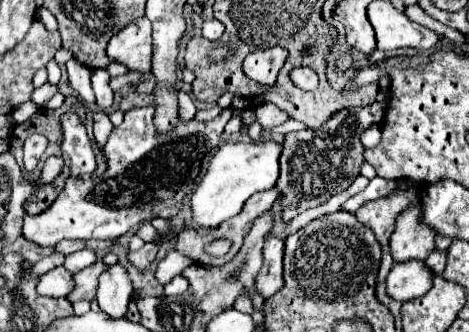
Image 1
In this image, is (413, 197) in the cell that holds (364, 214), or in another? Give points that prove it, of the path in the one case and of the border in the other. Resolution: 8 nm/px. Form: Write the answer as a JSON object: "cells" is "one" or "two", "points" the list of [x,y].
{"cells":"one","points":[[389,201]]}

